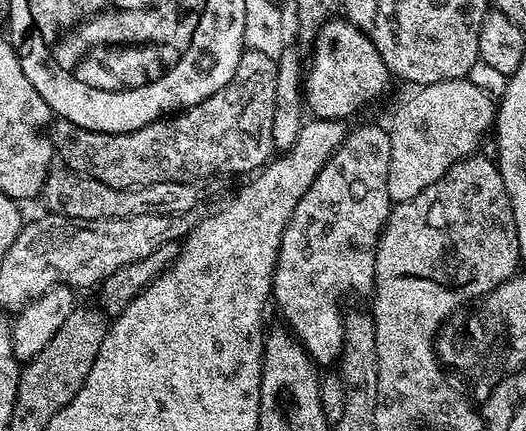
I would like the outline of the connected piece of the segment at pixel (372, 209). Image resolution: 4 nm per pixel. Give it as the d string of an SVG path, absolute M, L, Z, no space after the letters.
M385 126L353 128L312 181L308 193L300 197L282 234L272 303L286 314L285 322L319 366L341 356L346 333L342 302L349 295L374 294L378 242L392 206L388 193L391 157L390 133Z

